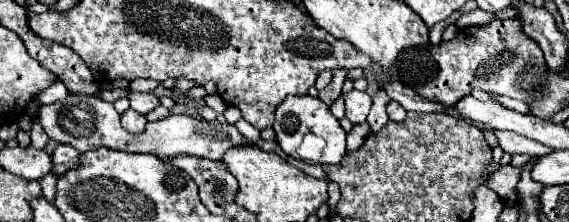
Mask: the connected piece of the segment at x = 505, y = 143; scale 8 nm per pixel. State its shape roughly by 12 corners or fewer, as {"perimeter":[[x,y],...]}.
{"perimeter":[[492,130],[508,154],[540,152],[552,148],[514,132]]}

